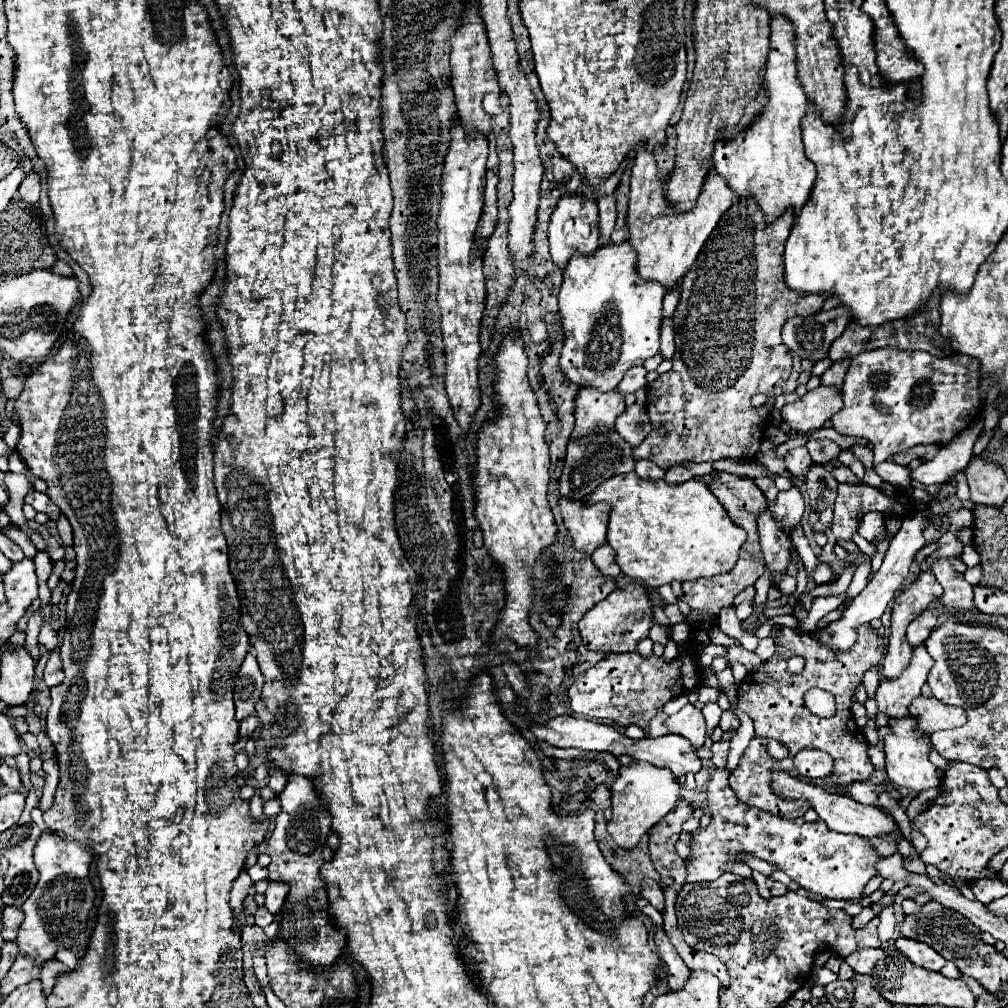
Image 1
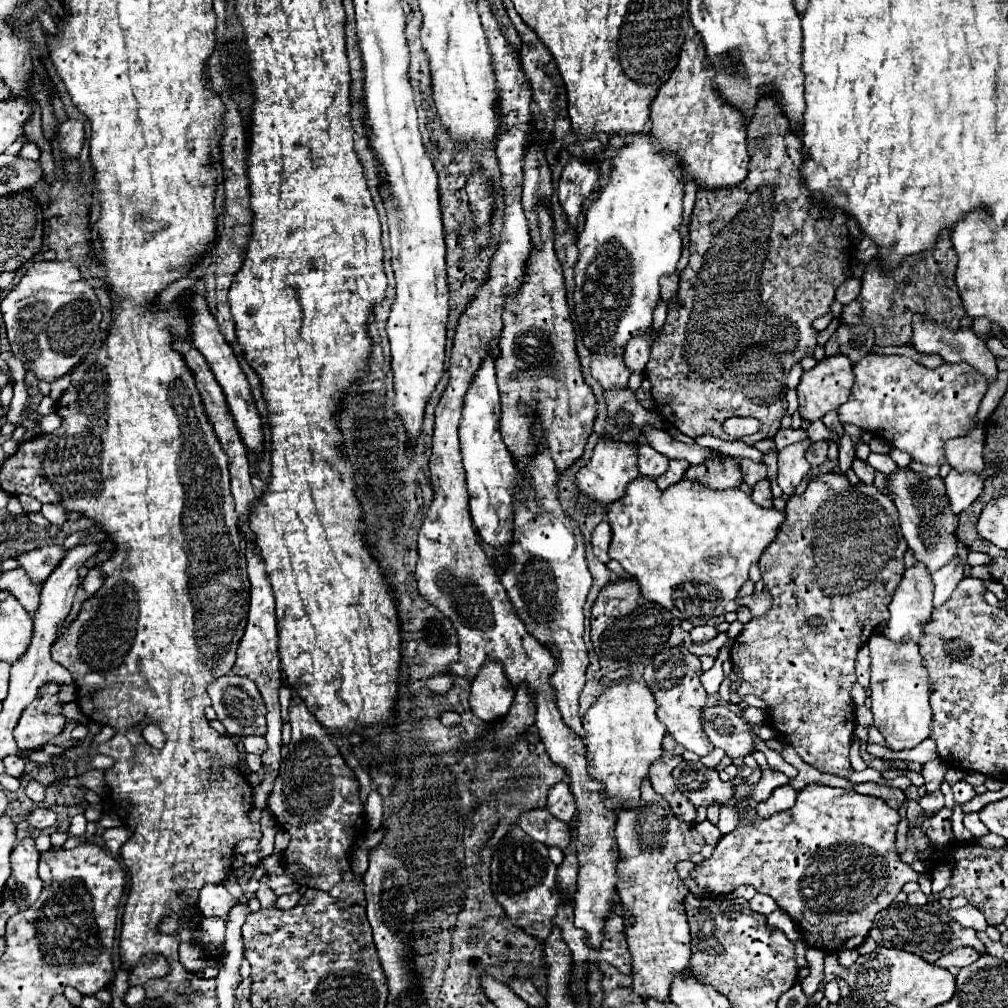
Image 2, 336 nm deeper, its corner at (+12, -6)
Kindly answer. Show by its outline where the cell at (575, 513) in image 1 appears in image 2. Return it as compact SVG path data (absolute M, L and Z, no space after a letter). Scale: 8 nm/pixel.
M600 438L592 460L576 476L576 484L580 486L582 494L596 498L600 502L616 502L618 498L622 498L628 482L632 482L640 474L636 470L636 446L638 444L634 442L628 444L628 442L616 442L612 438Z

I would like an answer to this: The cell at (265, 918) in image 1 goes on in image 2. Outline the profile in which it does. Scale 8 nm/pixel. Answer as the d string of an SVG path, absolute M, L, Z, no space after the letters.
M296 890L296 892L292 892L292 894L284 894L284 896L280 896L278 898L278 908L280 910L288 910L288 908L294 908L296 906L296 902L302 898L302 894Z

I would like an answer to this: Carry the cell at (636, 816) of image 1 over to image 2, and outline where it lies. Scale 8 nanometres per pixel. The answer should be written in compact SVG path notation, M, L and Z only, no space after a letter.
M628 680L608 686L582 718L586 730L586 748L590 774L604 784L606 806L636 806L640 800L640 784L648 776L648 768L662 756L662 738L666 728L656 718L656 702L644 680Z

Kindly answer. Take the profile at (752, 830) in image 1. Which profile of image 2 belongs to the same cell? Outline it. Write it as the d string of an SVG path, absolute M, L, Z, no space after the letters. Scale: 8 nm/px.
M808 784L804 790L798 792L798 798L796 798L794 808L790 808L790 810L786 810L786 812L778 812L778 814L774 814L774 816L768 818L768 820L760 820L758 814L756 814L756 810L750 808L750 818L752 818L750 824L740 824L734 832L730 832L730 834L726 834L726 836L720 838L718 846L714 848L714 854L712 854L708 860L704 860L702 864L696 866L696 870L692 872L692 878L698 882L700 888L710 890L710 894L728 894L728 892L734 892L734 890L736 890L738 886L742 886L742 884L750 884L750 886L756 888L756 892L762 892L762 894L772 896L772 900L778 904L778 908L784 910L784 912L794 920L794 924L800 928L804 942L806 942L808 946L812 946L812 948L818 948L818 950L826 952L826 954L828 954L828 952L840 952L840 950L846 950L846 948L848 948L848 950L858 948L858 946L866 940L866 936L868 936L868 932L870 932L870 928L872 928L874 916L876 916L880 910L888 908L888 906L896 900L898 892L902 890L902 886L904 886L906 882L918 880L918 874L916 874L908 864L902 862L902 858L900 858L900 854L898 854L898 850L896 850L896 844L894 844L894 842L896 842L896 826L898 826L898 822L900 822L900 814L898 814L896 808L890 808L890 806L888 806L884 800L880 800L880 798L862 795L855 792L853 789L845 790L844 788Z

